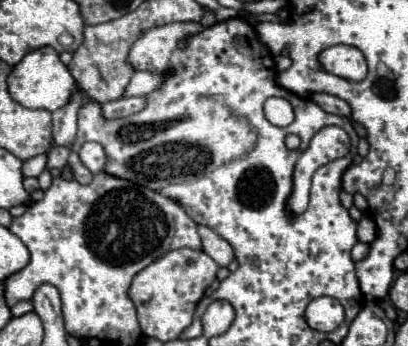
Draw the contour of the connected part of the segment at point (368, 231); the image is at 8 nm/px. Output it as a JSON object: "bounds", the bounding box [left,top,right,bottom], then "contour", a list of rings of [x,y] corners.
{"bounds":[357,216,375,242],"contour":[[[363,216],[357,224],[357,238],[359,242],[371,242],[375,238],[375,222],[367,216]]]}

